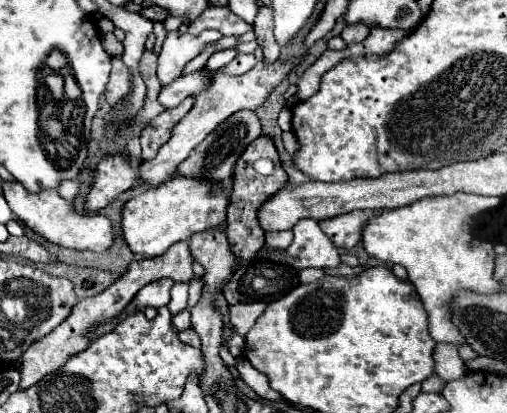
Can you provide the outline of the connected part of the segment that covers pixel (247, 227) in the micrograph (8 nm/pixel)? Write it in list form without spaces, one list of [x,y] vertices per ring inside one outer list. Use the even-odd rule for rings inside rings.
[[[257,138],[253,144],[247,146],[247,150],[241,154],[241,158],[237,160],[235,164],[235,170],[233,170],[233,192],[231,192],[231,204],[227,208],[227,226],[225,226],[225,234],[229,238],[229,244],[231,244],[231,250],[235,254],[239,254],[239,258],[245,262],[245,260],[253,260],[257,256],[257,250],[265,244],[265,238],[263,238],[263,230],[257,222],[257,210],[261,208],[261,204],[271,196],[275,194],[279,188],[283,188],[287,184],[287,174],[285,170],[281,168],[279,164],[279,154],[273,146],[273,142],[269,138]],[[259,158],[267,158],[273,162],[273,174],[269,176],[263,176],[259,174],[253,164],[259,160]]]

